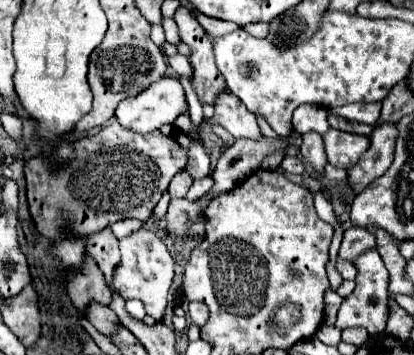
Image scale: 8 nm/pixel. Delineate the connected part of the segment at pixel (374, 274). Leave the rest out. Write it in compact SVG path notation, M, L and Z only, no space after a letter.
M367 250L365 254L361 254L361 258L357 258L357 262L353 262L353 266L357 268L357 288L355 292L345 298L345 302L341 304L339 312L337 312L337 320L335 326L339 330L351 328L351 326L361 326L369 332L369 336L377 336L383 334L387 318L389 318L389 308L387 308L387 286L389 286L389 272L381 260L381 256L377 254L377 250Z

